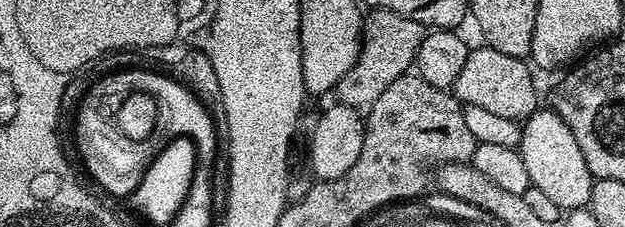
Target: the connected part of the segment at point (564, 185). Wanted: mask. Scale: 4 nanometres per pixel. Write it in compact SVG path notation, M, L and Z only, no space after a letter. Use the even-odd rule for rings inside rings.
M537 109L522 124L523 136L517 148L519 156L525 161L525 169L529 169L531 185L541 189L541 193L547 194L560 209L586 207L591 202L593 176L585 157L581 153L581 145L577 145L577 137L573 137L569 125L565 125L565 121L561 121L561 117L555 110L543 110Z

